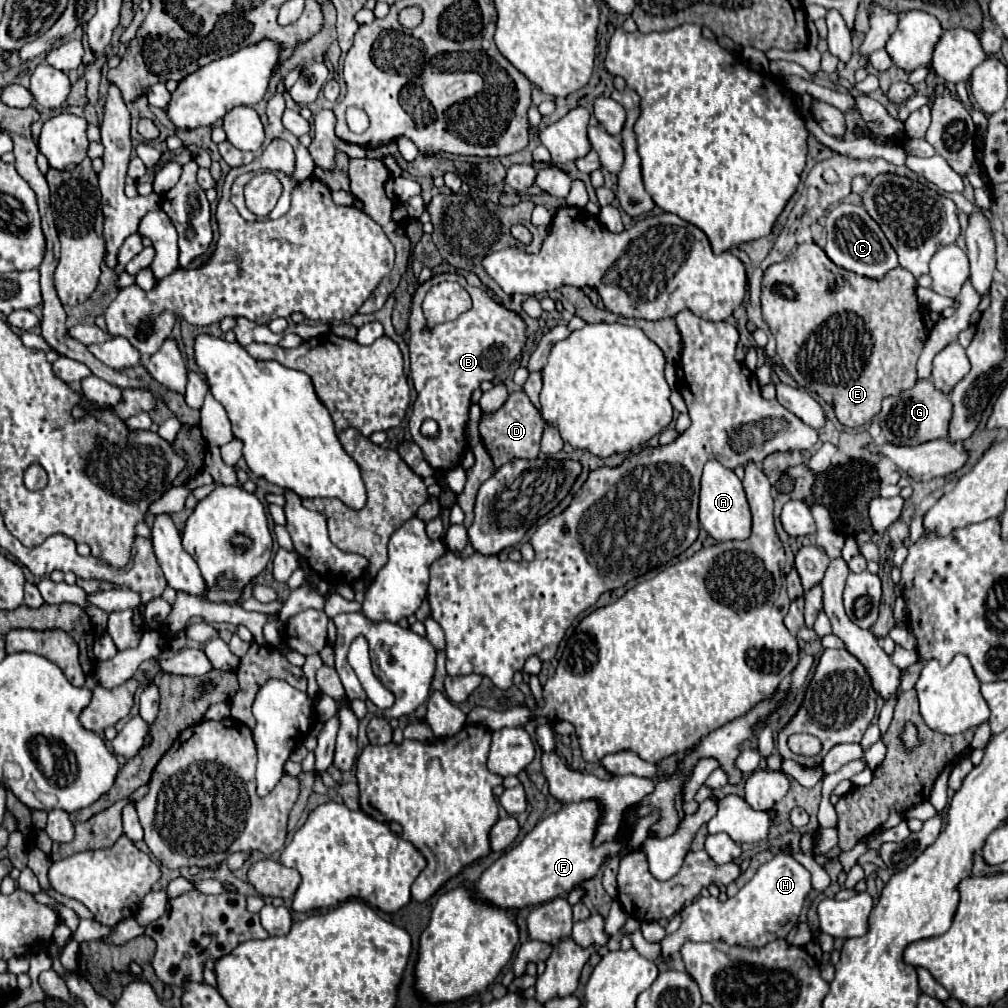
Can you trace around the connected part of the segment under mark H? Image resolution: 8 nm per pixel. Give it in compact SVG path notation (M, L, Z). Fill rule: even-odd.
M774 855L768 863L760 865L756 875L726 903L720 903L716 897L698 897L692 905L682 909L682 927L666 935L660 943L662 957L674 955L680 951L686 939L692 941L718 941L724 939L728 945L744 947L764 947L774 939L784 939L790 929L798 923L798 915L806 901L810 885L810 873L790 855Z

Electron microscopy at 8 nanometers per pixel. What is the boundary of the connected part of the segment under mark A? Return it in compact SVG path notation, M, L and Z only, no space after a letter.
M708 461L704 465L702 481L700 481L700 525L708 531L716 541L732 541L732 539L748 539L750 537L750 507L744 495L742 481L734 471L722 467L718 461Z

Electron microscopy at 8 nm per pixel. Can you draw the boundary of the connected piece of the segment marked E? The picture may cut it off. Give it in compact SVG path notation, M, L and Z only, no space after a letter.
M802 243L788 259L766 269L760 299L762 315L778 343L776 353L782 365L800 387L830 403L842 425L852 429L866 427L880 411L884 397L900 395L904 389L914 387L916 361L928 331L924 313L916 301L916 279L906 269L896 267L884 279L872 281L834 265L816 243Z

